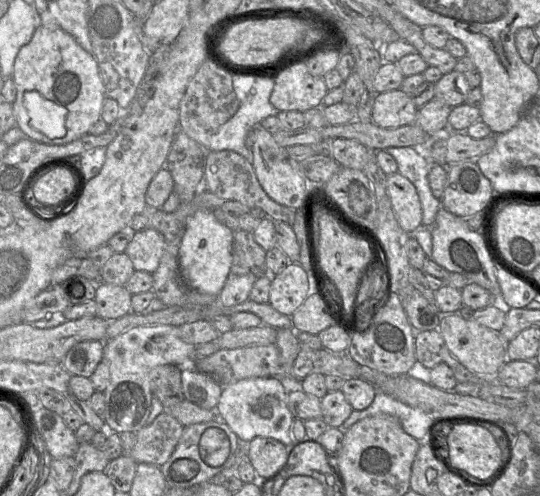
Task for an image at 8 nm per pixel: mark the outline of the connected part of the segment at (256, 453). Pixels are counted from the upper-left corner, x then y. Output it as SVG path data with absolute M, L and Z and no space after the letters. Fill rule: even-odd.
M256 437L249 442L248 461L254 467L258 479L278 474L286 465L289 447L266 437Z

